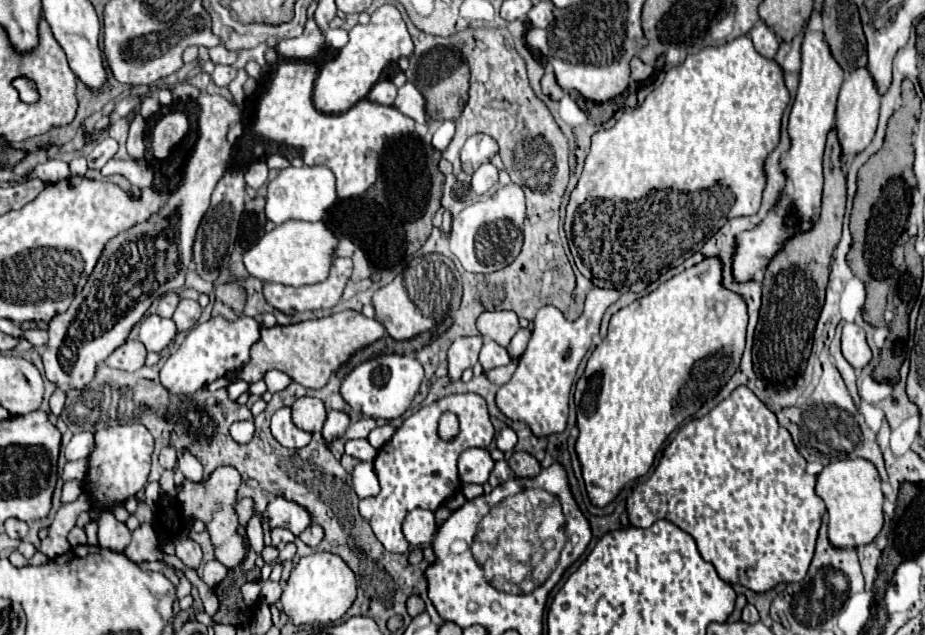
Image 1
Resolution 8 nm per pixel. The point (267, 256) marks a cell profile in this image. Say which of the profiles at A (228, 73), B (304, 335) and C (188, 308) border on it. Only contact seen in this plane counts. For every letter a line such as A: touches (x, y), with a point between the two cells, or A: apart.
A: apart
B: apart
C: apart

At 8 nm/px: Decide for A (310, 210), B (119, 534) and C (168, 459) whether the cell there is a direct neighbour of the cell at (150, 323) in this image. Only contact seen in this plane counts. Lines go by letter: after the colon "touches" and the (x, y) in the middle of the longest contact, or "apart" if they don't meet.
A: apart
B: apart
C: apart

